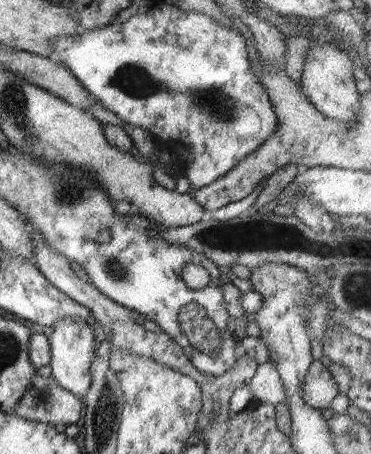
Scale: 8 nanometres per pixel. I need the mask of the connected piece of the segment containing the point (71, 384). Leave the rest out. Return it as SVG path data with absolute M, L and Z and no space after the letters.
M63 319L57 321L53 327L53 333L49 335L51 360L49 365L52 369L52 378L63 389L70 391L81 398L87 393L91 385L91 358L93 358L93 348L100 340L100 332L96 326L89 325L87 321L77 321L77 319Z

